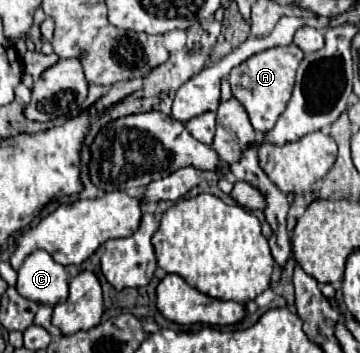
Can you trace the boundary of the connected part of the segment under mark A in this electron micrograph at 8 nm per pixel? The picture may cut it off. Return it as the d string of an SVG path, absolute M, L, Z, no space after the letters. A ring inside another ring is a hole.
M291 43L287 47L273 47L273 49L255 53L247 61L231 69L229 85L231 85L233 97L245 107L255 131L267 133L275 127L277 119L285 111L285 105L291 97L293 83L295 83L295 71L301 59L303 59L303 51Z

